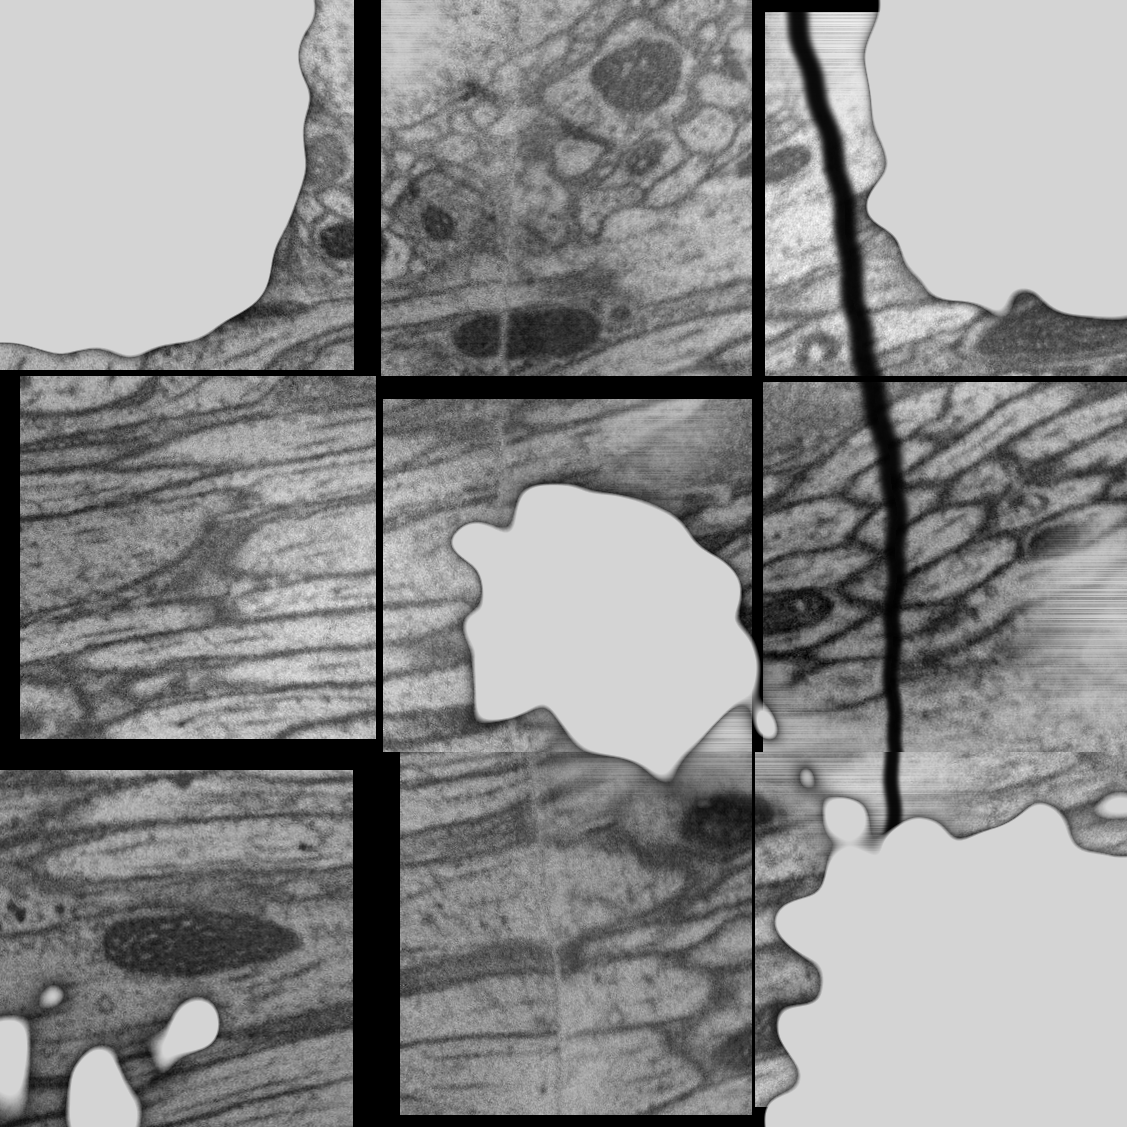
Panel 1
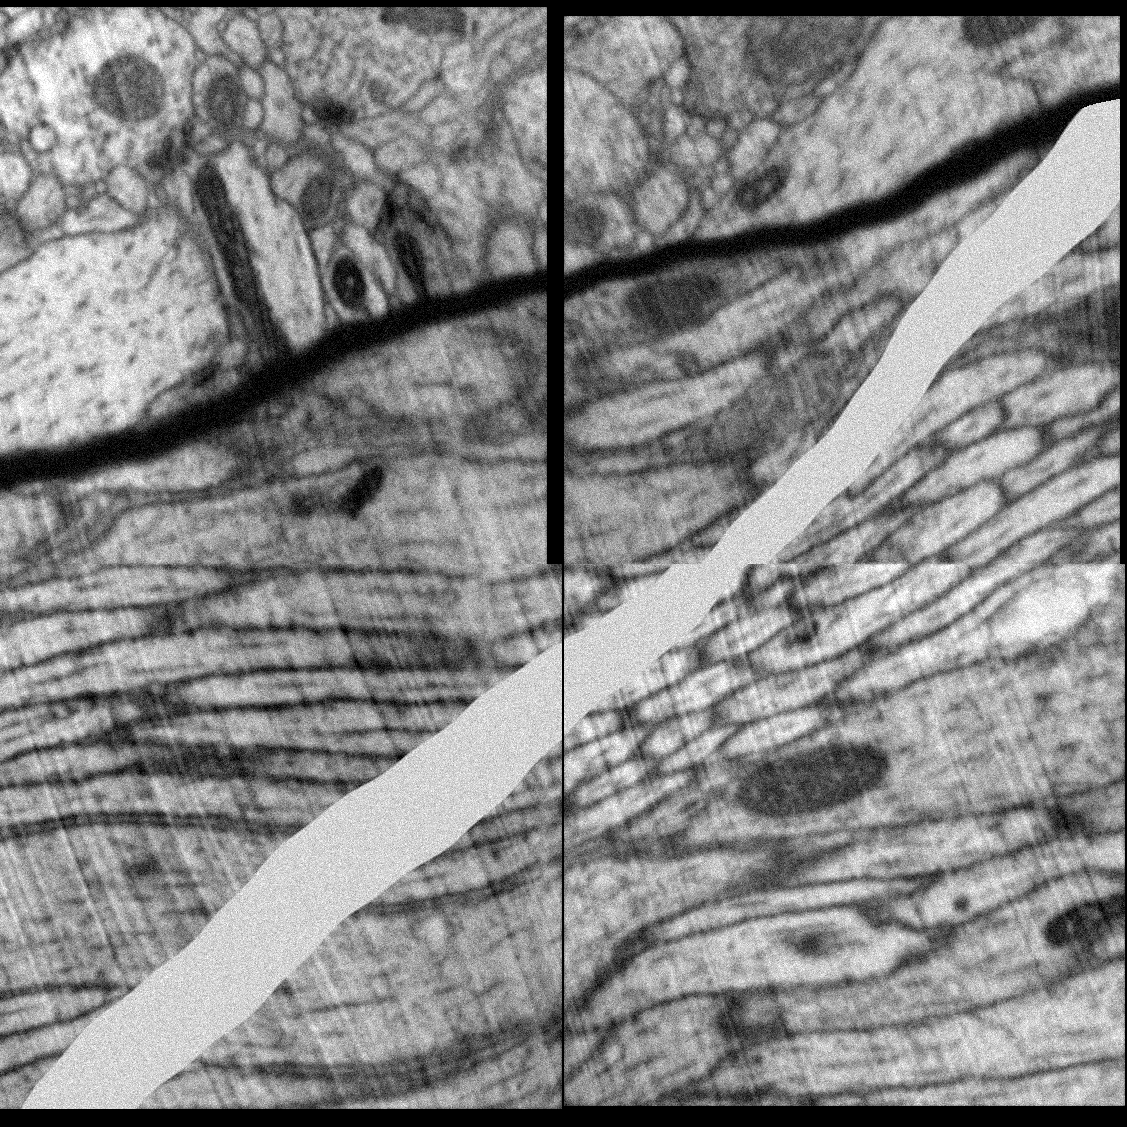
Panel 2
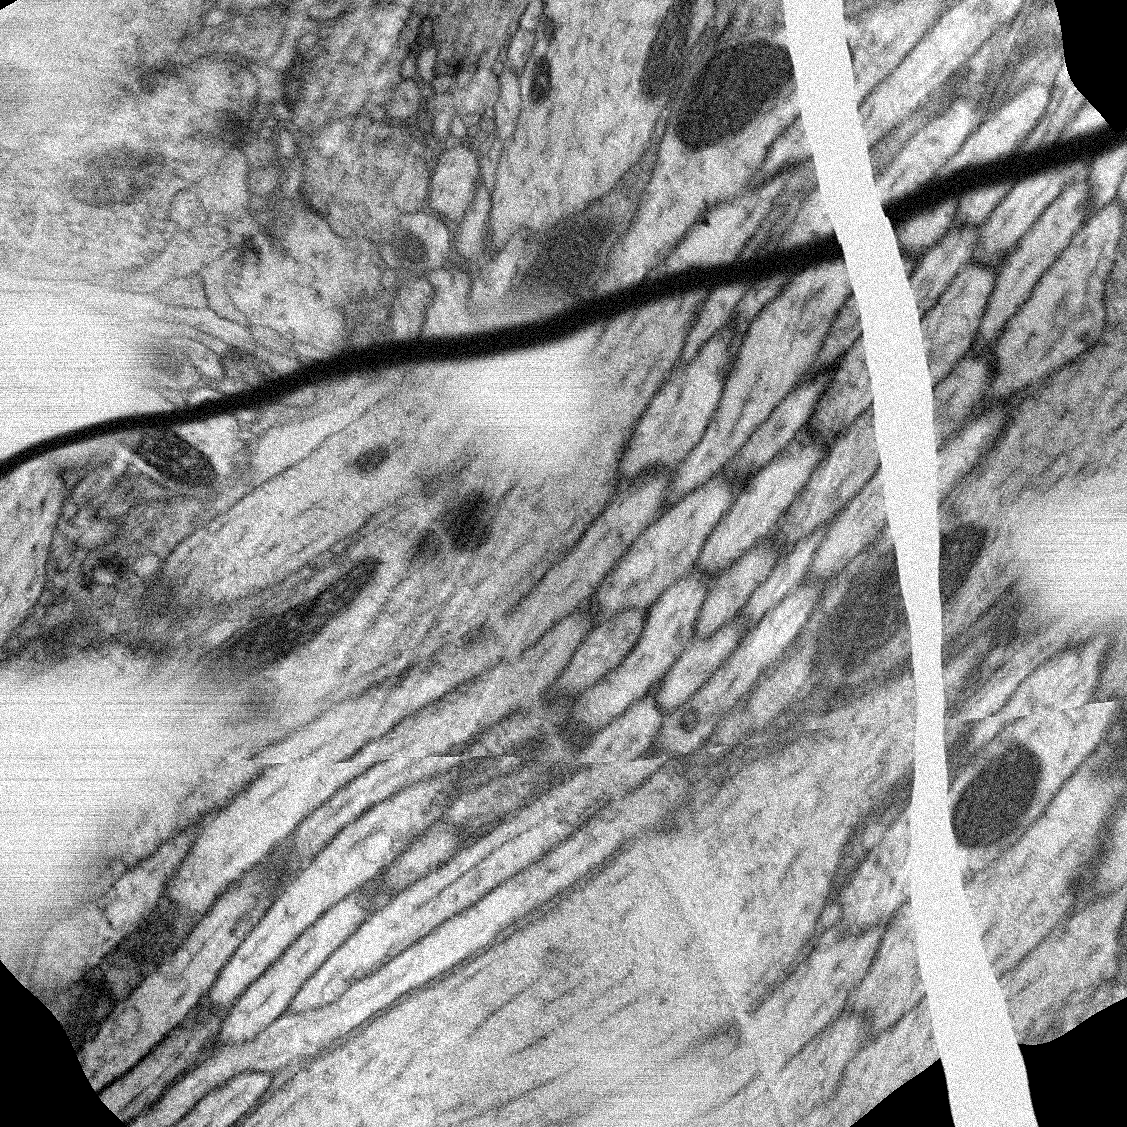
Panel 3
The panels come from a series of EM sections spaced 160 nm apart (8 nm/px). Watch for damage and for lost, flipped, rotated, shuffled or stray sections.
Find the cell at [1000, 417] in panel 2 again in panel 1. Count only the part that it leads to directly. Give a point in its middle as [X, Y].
[901, 420]

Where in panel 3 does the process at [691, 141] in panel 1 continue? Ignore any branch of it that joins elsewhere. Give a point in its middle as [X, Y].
[456, 174]

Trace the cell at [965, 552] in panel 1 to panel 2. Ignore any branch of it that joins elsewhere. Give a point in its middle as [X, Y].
[1025, 557]

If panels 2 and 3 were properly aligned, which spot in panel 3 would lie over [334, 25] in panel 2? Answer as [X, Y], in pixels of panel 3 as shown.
[39, 215]

